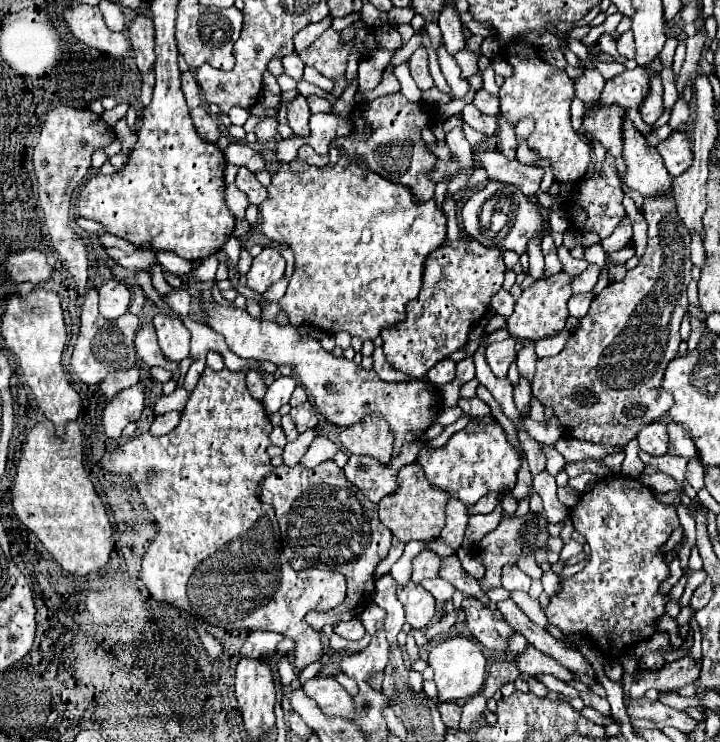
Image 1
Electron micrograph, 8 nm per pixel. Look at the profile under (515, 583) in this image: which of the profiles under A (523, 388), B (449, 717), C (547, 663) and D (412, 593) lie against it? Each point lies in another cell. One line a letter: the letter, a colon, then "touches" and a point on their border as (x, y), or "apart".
A: apart
B: apart
C: apart
D: apart

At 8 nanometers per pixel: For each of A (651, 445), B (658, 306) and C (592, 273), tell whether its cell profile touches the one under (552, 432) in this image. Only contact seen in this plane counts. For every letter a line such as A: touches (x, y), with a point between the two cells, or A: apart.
A: apart
B: touches (560, 423)
C: apart

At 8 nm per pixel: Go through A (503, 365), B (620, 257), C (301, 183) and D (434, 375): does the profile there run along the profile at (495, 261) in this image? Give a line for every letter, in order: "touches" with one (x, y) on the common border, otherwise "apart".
A: apart
B: apart
C: touches (418, 292)
D: touches (434, 365)

